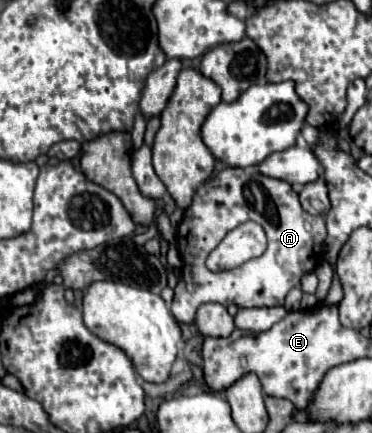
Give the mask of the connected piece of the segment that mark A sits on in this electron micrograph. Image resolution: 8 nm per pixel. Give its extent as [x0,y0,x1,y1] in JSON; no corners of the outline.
[171,168,327,324]

